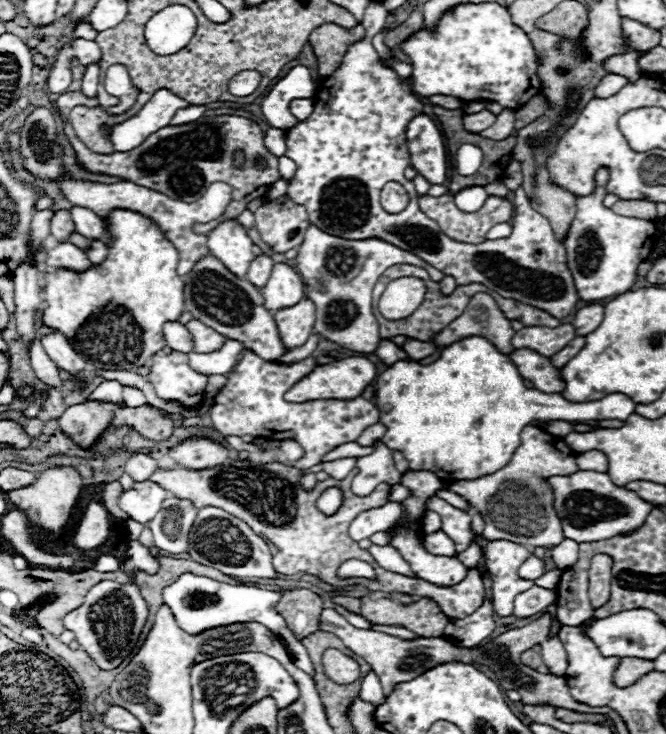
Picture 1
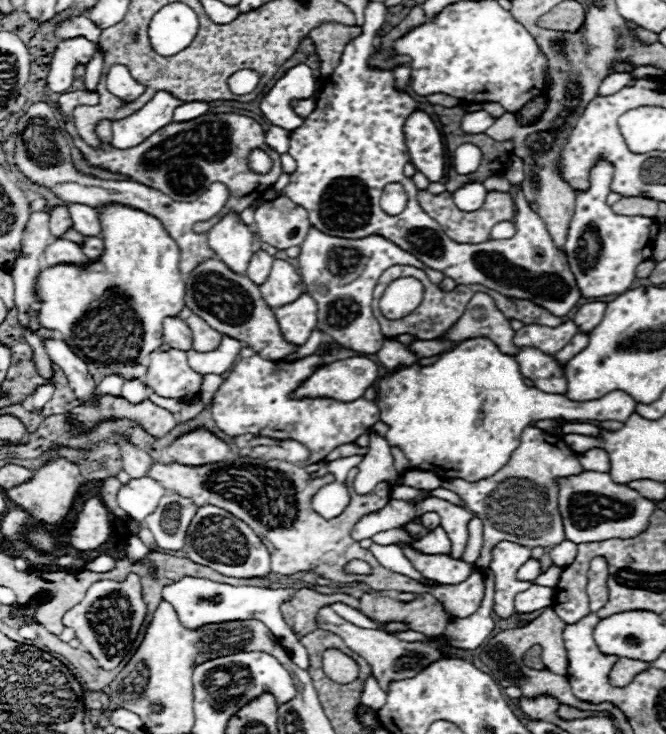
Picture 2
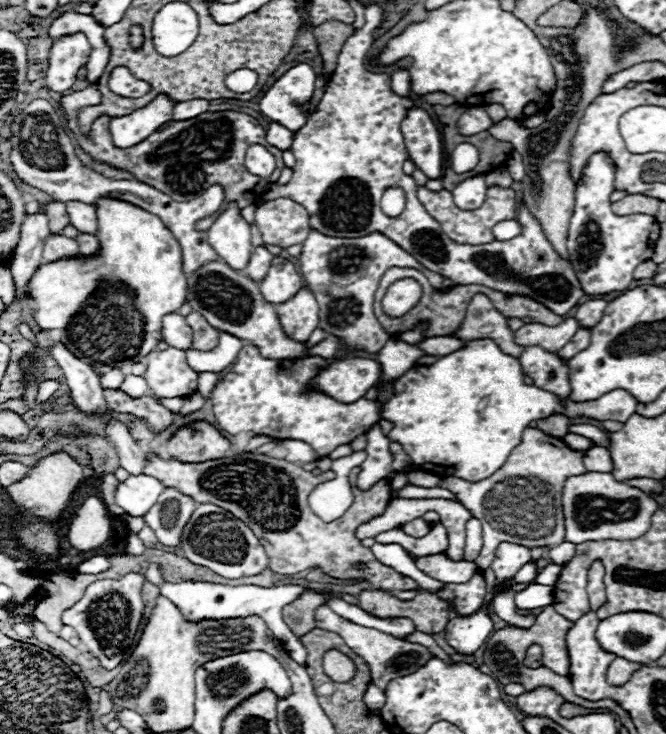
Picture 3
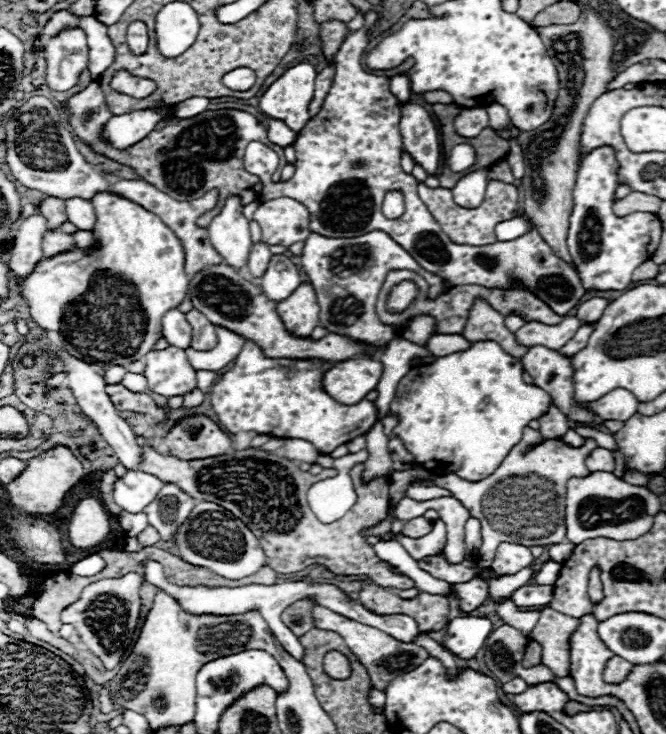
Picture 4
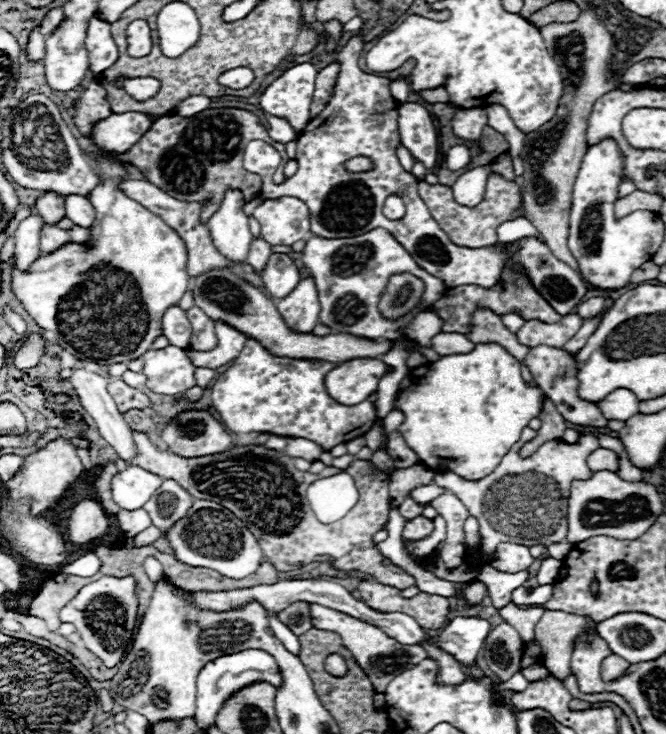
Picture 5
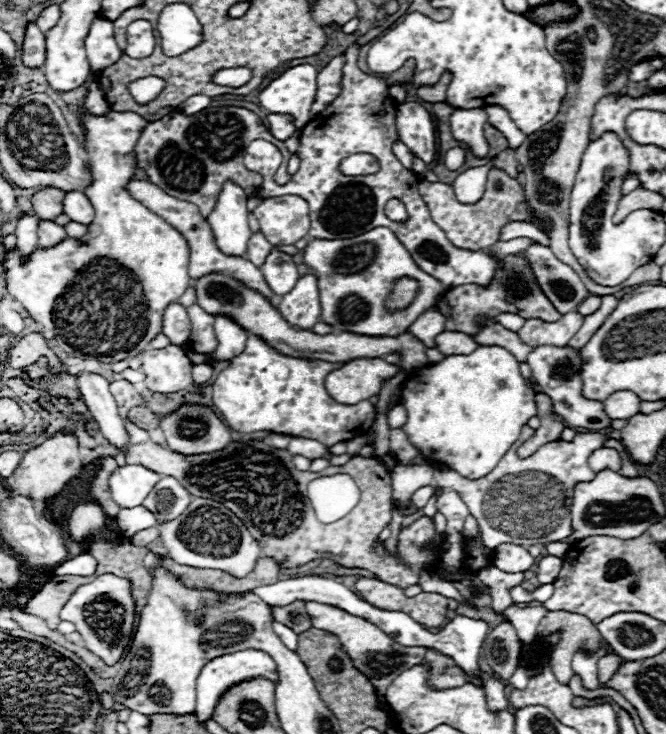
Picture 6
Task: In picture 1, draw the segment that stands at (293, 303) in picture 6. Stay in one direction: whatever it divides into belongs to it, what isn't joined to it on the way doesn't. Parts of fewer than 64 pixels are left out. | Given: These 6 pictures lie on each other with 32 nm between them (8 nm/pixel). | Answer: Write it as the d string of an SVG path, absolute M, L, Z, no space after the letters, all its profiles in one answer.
M304 296L292 308L276 310L274 318L276 318L276 326L286 348L296 348L296 346L302 346L314 330L316 306L310 298Z

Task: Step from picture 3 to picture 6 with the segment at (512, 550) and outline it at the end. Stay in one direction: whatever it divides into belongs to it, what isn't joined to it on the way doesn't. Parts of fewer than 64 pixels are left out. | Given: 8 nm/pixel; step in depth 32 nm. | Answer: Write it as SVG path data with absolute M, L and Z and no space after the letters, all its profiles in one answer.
M500 544L494 566L504 572L526 572L534 566L534 556L518 544Z

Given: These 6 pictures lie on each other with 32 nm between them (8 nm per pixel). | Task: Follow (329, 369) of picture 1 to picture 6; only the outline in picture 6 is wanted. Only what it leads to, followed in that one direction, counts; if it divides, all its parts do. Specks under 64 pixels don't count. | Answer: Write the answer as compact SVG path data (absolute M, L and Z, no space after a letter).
M358 358L326 376L328 394L342 404L356 404L378 396L382 382L398 374L398 366L382 358Z

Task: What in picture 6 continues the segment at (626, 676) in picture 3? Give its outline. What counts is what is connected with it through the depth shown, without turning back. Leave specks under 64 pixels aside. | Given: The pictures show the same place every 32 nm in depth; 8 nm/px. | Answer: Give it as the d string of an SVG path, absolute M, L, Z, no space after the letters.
M608 654L602 657L597 663L598 680L602 684L606 684L615 674L616 670L618 670L622 662L623 659L618 655Z

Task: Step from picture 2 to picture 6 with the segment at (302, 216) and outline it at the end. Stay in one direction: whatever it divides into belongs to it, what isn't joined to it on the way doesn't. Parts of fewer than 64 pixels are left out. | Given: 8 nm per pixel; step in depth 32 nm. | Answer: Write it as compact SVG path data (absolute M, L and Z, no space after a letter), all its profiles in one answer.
M300 196L264 198L262 204L256 206L254 216L266 240L274 246L296 244L310 230L310 208Z

